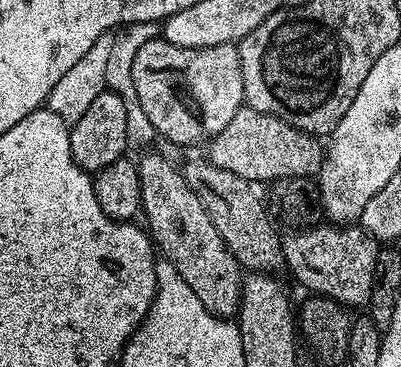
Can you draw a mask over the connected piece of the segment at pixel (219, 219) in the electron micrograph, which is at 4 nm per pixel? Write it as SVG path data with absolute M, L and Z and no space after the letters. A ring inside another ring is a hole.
M207 159L187 162L183 172L187 187L199 195L207 215L211 215L211 223L215 223L215 231L219 231L242 270L272 274L277 271L273 269L285 265L282 234L277 234L254 182L234 175L232 171L223 171L223 167L215 167L215 163Z

